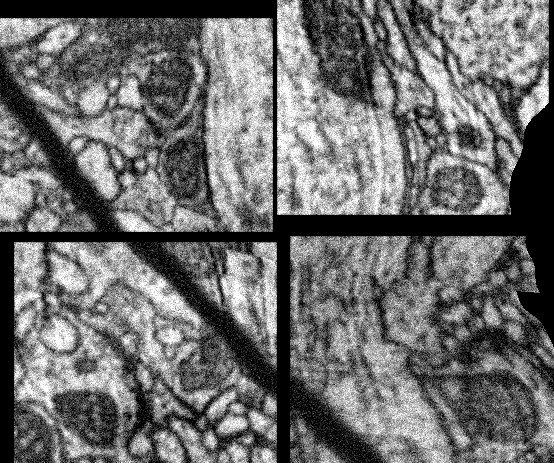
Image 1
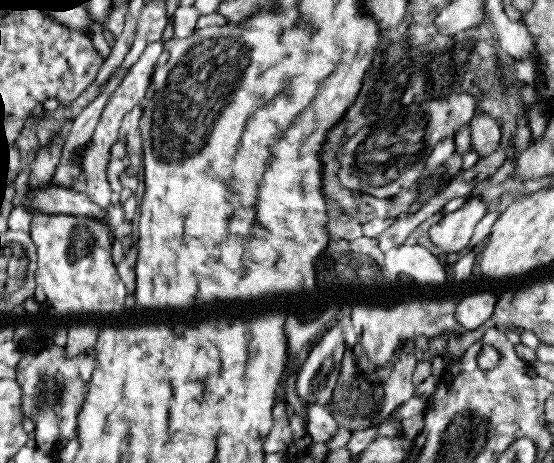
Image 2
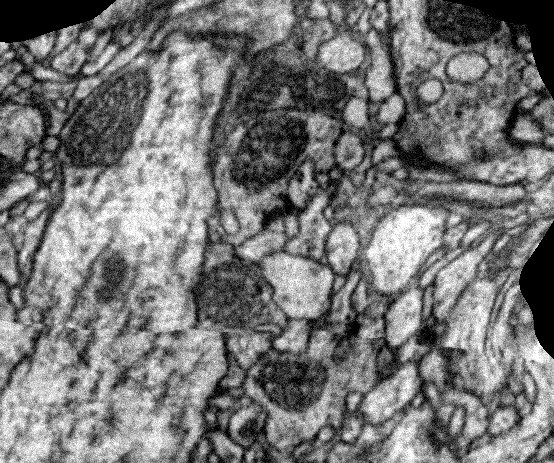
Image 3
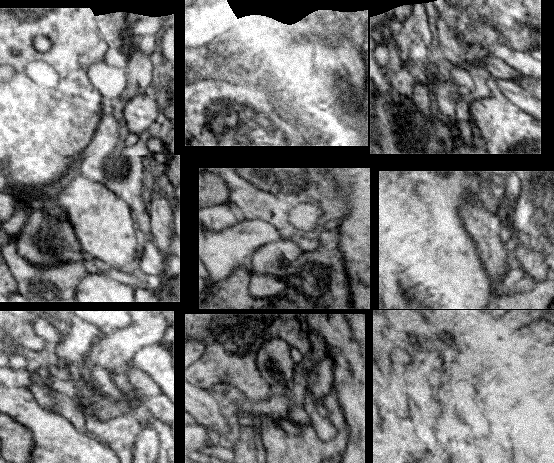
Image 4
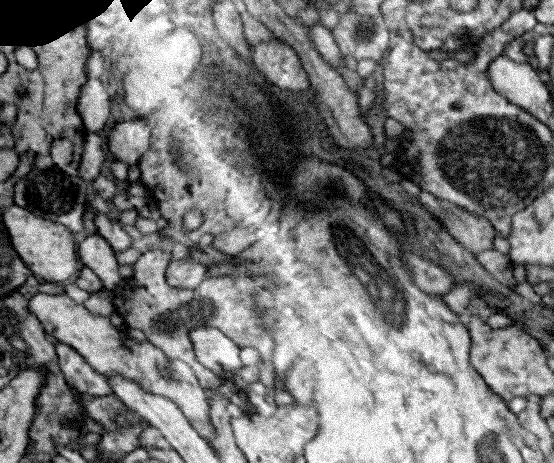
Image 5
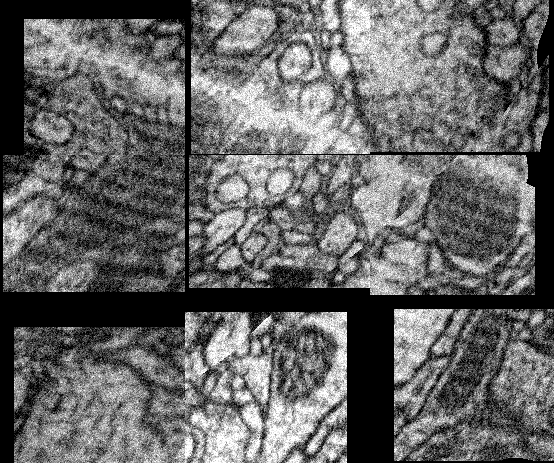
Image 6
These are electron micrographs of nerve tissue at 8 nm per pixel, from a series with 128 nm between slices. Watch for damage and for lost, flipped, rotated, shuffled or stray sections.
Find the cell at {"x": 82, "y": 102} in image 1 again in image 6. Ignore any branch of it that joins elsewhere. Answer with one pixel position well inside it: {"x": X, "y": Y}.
{"x": 318, "y": 97}

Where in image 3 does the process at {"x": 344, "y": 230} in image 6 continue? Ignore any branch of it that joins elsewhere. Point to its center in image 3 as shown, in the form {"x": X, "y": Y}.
{"x": 343, "y": 248}

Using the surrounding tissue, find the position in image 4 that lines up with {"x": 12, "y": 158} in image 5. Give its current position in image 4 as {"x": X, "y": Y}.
{"x": 75, "y": 148}

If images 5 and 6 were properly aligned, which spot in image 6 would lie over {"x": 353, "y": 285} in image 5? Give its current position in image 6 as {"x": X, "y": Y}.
{"x": 133, "y": 281}

